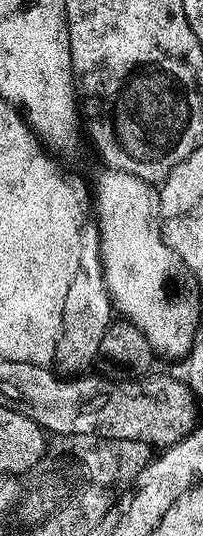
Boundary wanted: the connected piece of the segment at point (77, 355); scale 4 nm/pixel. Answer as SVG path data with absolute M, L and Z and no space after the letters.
M82 225L81 247L79 248L79 268L75 280L67 288L67 297L63 303L63 324L57 341L56 361L61 362L60 369L65 372L81 372L98 361L99 343L103 332L107 332L110 322L114 321L115 307L109 296L106 270L102 262L102 242L96 225Z

